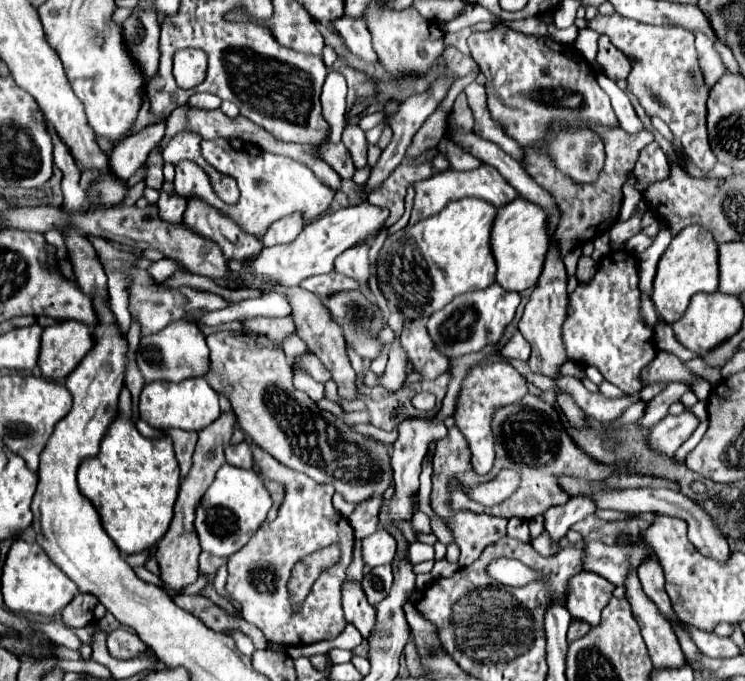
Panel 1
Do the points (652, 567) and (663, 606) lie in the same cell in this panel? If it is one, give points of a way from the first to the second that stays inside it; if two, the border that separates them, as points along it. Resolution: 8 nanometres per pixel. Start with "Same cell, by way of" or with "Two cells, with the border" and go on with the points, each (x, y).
Same cell, by way of (649, 585)

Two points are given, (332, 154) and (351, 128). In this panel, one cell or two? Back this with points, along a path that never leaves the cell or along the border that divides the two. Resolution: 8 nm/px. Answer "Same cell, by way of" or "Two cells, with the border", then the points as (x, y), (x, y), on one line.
Two cells, with the border (341, 142), (344, 144), (344, 147), (346, 147), (346, 149), (348, 149), (348, 151), (350, 152), (354, 165), (357, 168)

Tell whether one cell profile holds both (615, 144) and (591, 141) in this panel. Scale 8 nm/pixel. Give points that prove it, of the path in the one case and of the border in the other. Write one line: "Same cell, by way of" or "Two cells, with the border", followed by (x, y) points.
Two cells, with the border (593, 181), (600, 176), (600, 171), (604, 168), (606, 158), (605, 143), (602, 136), (595, 130), (595, 127), (616, 128), (620, 126)

